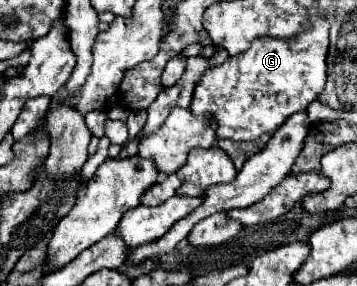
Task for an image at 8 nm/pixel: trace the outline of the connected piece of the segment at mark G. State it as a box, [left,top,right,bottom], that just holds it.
[193,18,329,140]

